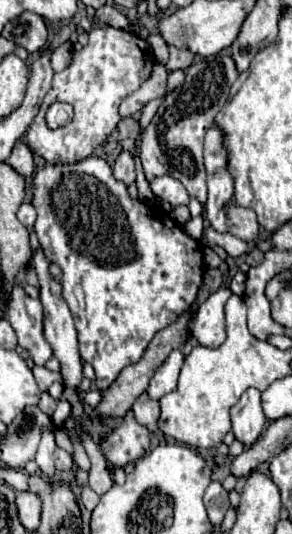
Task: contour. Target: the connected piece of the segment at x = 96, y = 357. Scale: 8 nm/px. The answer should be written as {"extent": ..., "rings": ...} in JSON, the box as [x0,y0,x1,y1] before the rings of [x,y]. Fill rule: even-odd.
{"extent":[32,156,204,390],"rings":[[[90,156],[86,160],[80,160],[76,164],[46,164],[42,170],[38,170],[34,174],[34,198],[32,198],[32,204],[38,212],[38,218],[36,218],[36,224],[34,224],[34,230],[38,234],[38,240],[40,240],[40,246],[42,246],[42,252],[44,256],[48,258],[48,262],[54,262],[60,266],[62,270],[62,278],[60,278],[60,284],[62,284],[62,294],[64,294],[64,300],[68,302],[68,308],[72,312],[72,318],[74,318],[74,324],[76,324],[76,330],[78,330],[78,344],[80,344],[80,356],[84,362],[90,362],[94,366],[94,372],[96,372],[96,380],[94,384],[98,386],[98,390],[104,390],[108,388],[114,378],[120,374],[120,370],[128,364],[134,364],[142,358],[148,342],[152,340],[152,336],[170,326],[172,322],[176,322],[176,318],[194,302],[196,294],[198,294],[198,286],[202,282],[202,274],[204,274],[204,254],[202,254],[202,248],[200,244],[190,238],[178,222],[174,220],[168,220],[164,212],[160,210],[152,210],[150,206],[142,204],[140,200],[132,200],[126,186],[118,180],[114,180],[112,176],[112,168],[108,166],[106,160],[98,158],[98,156]]]}

